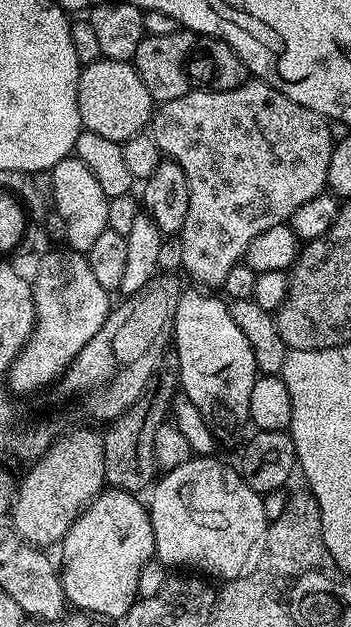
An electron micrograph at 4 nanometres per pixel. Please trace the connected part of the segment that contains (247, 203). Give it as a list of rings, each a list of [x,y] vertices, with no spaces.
[[[248,81],[241,84],[237,89],[229,89],[228,91],[188,89],[181,97],[177,97],[177,101],[161,103],[154,108],[149,124],[150,134],[155,136],[160,152],[166,158],[174,159],[177,165],[181,165],[181,169],[189,181],[189,213],[185,213],[185,225],[177,236],[182,246],[182,270],[187,271],[188,277],[195,282],[192,284],[203,289],[222,288],[225,277],[229,277],[229,269],[233,269],[235,264],[242,260],[243,254],[247,252],[249,241],[253,241],[253,237],[265,233],[265,229],[273,229],[273,225],[287,223],[291,215],[301,208],[301,205],[311,198],[324,194],[327,186],[327,174],[329,173],[329,157],[333,146],[331,127],[332,124],[322,115],[313,113],[313,109],[305,109],[305,105],[297,105],[297,101],[285,97],[285,93],[273,89],[268,83],[258,81]]]

